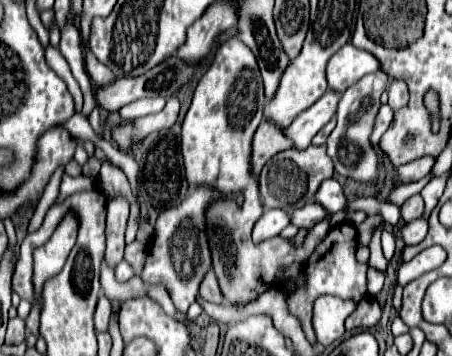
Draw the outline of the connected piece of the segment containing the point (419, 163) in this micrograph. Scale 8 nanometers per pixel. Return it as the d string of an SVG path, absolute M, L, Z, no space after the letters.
M424 156L424 158L420 158L420 160L414 160L414 162L408 162L408 164L400 166L400 168L398 168L400 182L406 184L406 182L416 182L416 180L424 178L424 176L432 170L434 162L436 162L434 156Z

